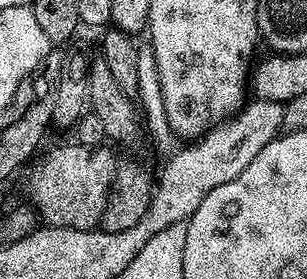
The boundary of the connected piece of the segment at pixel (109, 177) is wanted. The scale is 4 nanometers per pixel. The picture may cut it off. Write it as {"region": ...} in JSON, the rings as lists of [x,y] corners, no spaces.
{"region":[[[72,143],[57,150],[35,173],[35,178],[27,185],[30,204],[35,207],[38,216],[52,229],[93,229],[102,222],[107,201],[111,198],[111,189],[115,186],[116,150],[111,147],[92,147]]]}

